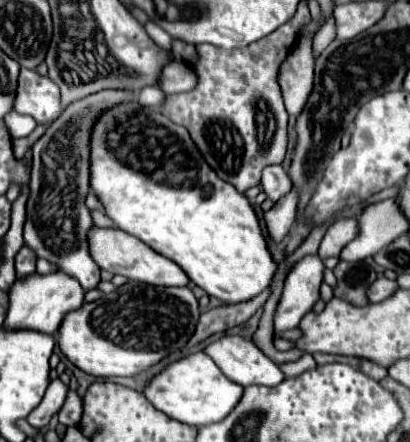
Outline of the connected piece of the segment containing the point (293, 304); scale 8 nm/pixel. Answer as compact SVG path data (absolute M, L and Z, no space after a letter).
M313 255L295 263L287 275L281 299L273 315L273 331L281 333L297 329L301 319L313 309L319 299L319 287L323 281L323 261Z

